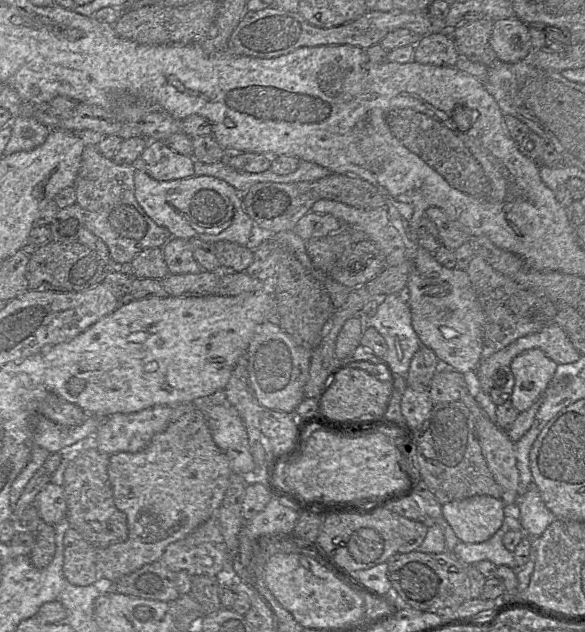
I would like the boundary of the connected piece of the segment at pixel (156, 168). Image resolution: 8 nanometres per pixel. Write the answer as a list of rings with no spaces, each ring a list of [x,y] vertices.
[[[149,141],[137,165],[158,181],[194,176],[194,158],[172,151],[163,141]]]

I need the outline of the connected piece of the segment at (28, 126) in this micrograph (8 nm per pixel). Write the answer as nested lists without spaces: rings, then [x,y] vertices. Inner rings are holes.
[[[14,117],[10,126],[12,133],[4,149],[3,157],[35,149],[46,141],[51,131],[33,117]]]

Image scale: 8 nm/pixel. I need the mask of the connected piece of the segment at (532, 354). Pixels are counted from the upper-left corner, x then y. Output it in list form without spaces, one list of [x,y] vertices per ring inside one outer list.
[[[540,349],[526,350],[512,361],[515,378],[511,402],[519,412],[528,410],[548,388],[558,364]]]

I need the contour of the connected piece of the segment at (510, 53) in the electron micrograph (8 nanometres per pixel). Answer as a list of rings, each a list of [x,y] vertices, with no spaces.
[[[517,18],[495,21],[490,44],[503,63],[527,60],[533,52],[529,26]]]

